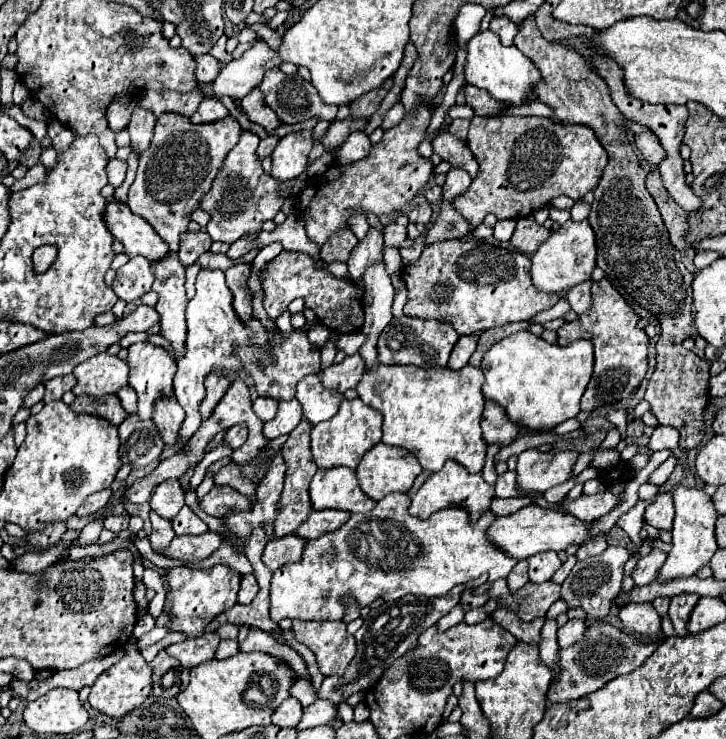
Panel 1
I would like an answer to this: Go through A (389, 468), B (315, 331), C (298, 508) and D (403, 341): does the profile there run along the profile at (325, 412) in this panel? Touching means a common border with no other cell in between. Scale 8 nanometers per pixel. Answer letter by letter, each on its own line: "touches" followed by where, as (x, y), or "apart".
A: apart
B: apart
C: touches (308, 421)
D: apart

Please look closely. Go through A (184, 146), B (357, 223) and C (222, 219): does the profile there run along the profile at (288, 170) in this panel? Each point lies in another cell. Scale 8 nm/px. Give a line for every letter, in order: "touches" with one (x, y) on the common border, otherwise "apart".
A: apart
B: apart
C: touches (282, 180)

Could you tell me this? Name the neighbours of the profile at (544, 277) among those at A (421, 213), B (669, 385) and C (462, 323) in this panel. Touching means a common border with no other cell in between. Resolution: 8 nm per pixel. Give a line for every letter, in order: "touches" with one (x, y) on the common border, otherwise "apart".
A: apart
B: touches (595, 241)
C: touches (534, 284)

